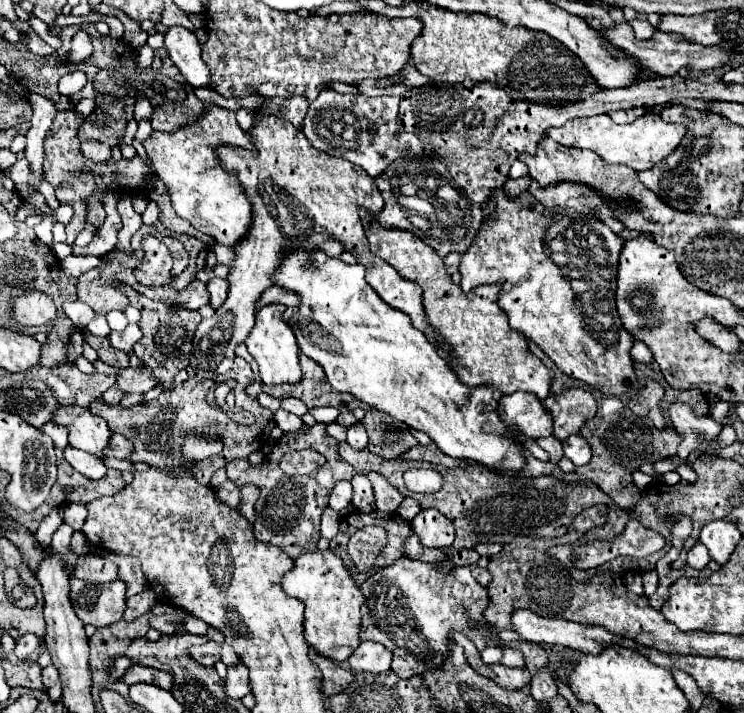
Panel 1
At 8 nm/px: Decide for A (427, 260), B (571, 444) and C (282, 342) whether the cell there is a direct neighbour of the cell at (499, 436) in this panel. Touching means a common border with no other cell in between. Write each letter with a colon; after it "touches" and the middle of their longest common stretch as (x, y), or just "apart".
A: touches (467, 384)
B: apart
C: touches (294, 337)

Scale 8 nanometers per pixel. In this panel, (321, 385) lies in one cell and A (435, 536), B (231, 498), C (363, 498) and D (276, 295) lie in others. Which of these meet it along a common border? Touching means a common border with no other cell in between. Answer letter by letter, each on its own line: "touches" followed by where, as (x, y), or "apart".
A: apart
B: apart
C: apart
D: apart

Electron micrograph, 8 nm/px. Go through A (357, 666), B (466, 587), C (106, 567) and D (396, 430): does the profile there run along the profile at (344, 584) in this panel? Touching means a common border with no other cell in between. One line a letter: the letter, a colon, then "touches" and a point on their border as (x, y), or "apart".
A: touches (352, 652)
B: touches (361, 612)
C: apart
D: apart

